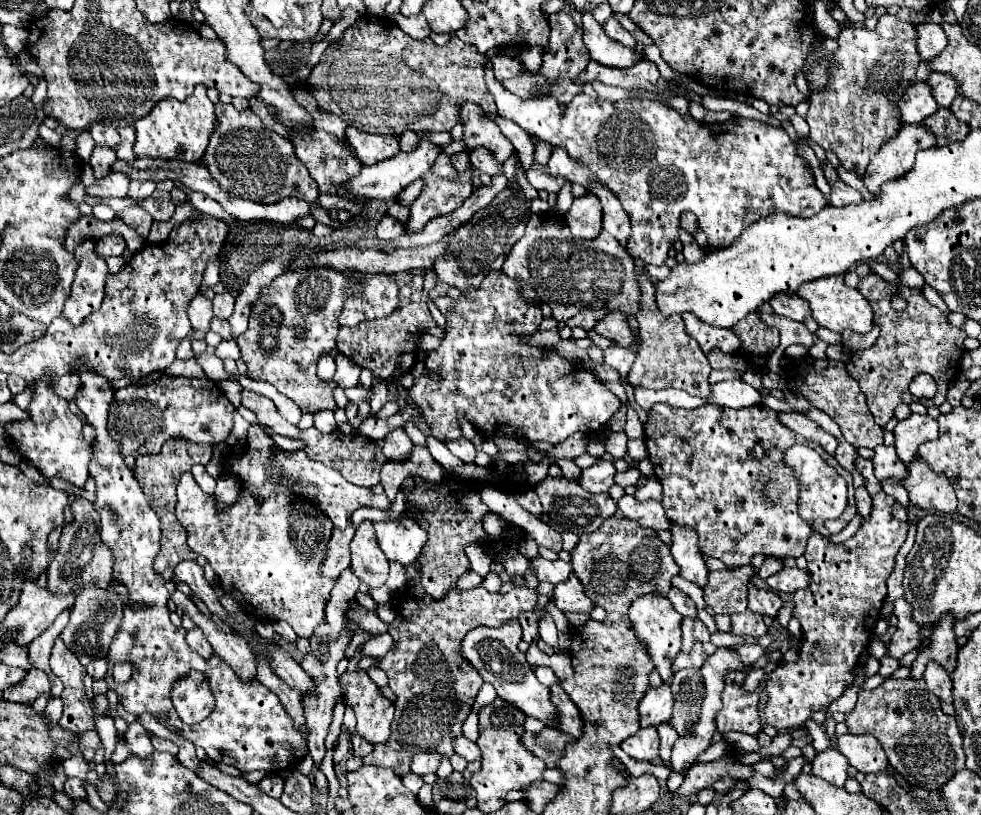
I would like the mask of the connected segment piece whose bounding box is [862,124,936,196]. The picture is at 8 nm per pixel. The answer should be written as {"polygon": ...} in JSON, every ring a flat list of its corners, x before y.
{"polygon":[[908,124,898,132,898,136,890,138,870,160,868,170,862,178,864,186,868,188,868,192,872,192,872,196,878,196,882,184,898,180,906,176,910,168,914,168,914,156,918,150,932,148,934,144,934,136,928,128,920,124]]}

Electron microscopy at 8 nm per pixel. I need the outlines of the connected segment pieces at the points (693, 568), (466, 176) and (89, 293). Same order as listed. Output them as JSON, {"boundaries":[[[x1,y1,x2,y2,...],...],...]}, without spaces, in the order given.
{"boundaries":[[[672,522,670,536,672,536,670,550,672,550,676,564,680,566,680,576,684,580,698,584,700,588,706,586,708,570,704,564,704,556,698,550,698,534,692,528]],[[430,171,421,176,424,188,409,206,410,220,406,224,406,232,420,232,428,220,454,212,472,194,470,176,472,172,464,172,452,182]],[[86,238,74,248,74,258,78,260,76,278,72,282,70,296,64,306,64,316,78,326,90,312,98,310,104,298,104,286,108,280,108,264,96,252,96,240]]]}

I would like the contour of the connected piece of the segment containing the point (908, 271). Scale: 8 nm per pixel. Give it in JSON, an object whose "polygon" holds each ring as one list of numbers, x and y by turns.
{"polygon":[[908,266,908,268,904,268,902,270,902,274,900,274,900,282,904,284,904,286,916,286,916,288,922,288,926,282,922,280,922,276,912,268,912,266]]}

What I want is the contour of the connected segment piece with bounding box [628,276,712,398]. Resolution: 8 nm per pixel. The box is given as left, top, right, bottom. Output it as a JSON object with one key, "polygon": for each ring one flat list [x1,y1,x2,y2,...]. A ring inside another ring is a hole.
{"polygon":[[648,276,640,278,642,284,642,298,640,298,640,312,636,314,636,320,640,324,640,336,642,344,638,350,638,356,634,360,634,366,628,374,630,386,644,386,644,388,676,388,690,392,698,398,708,398,712,394,708,376,712,372,710,362,702,348,694,344,692,336,686,336,684,320,680,316,662,316,658,312,658,304,654,300,654,286]]}

